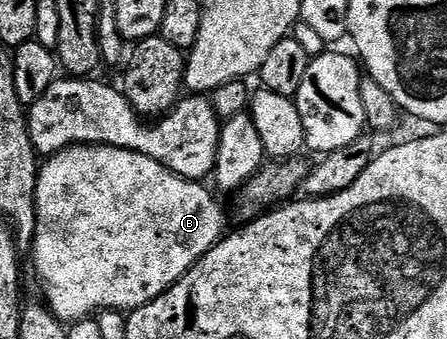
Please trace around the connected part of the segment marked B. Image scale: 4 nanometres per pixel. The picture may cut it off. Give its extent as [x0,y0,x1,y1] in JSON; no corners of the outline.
[31,144,225,323]

